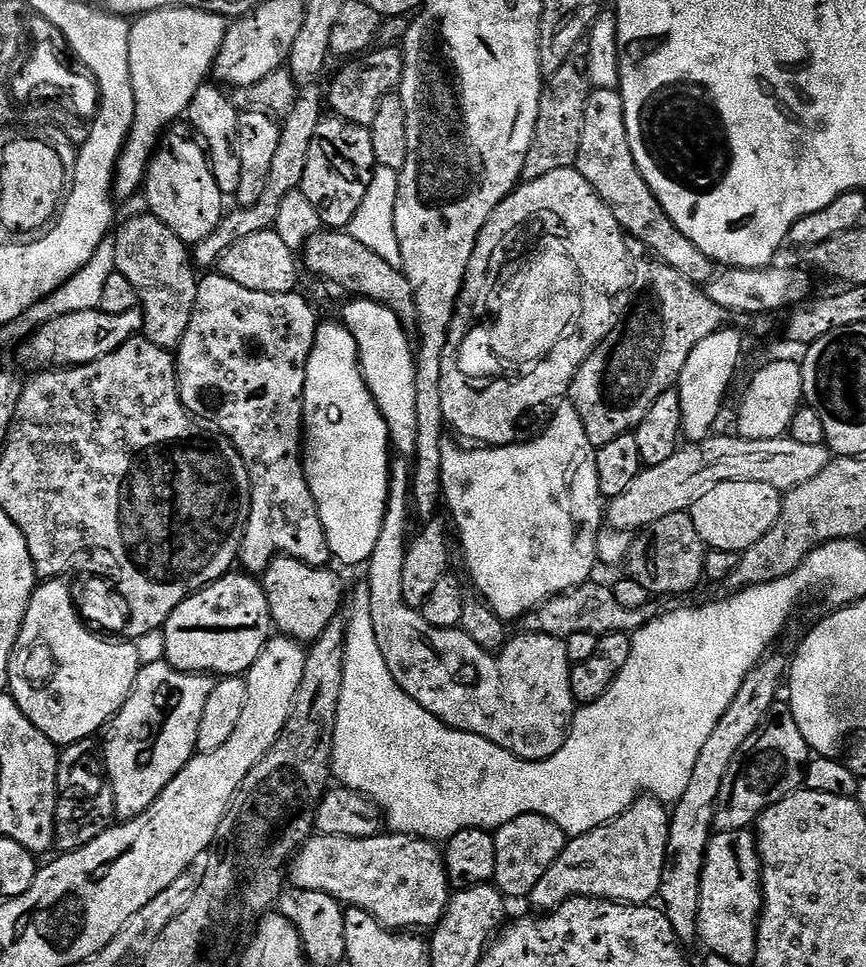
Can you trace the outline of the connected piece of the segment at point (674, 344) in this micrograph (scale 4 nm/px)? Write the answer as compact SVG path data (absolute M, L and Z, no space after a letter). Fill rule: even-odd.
M655 262L656 264L644 264L640 269L634 272L634 290L636 286L637 296L632 300L632 313L628 316L628 321L624 324L624 333L611 342L600 342L595 345L596 348L589 354L588 358L581 359L581 368L576 375L571 378L567 399L574 406L574 410L578 410L578 418L582 418L582 426L586 426L586 438L590 438L590 442L596 449L606 446L606 442L614 442L614 438L619 436L627 436L642 422L642 418L646 418L646 414L650 410L650 406L654 406L654 402L662 394L673 391L677 387L680 375L682 374L682 366L686 366L686 358L690 358L690 350L694 350L694 346L698 346L698 342L702 342L702 338L710 338L710 334L714 334L720 328L725 327L726 313L722 306L718 306L718 302L710 302L707 291L703 287L700 288L695 283L695 279L678 274L678 270L674 270L669 264L663 262Z

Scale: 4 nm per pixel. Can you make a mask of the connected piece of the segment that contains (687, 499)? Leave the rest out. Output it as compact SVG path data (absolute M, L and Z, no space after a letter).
M713 434L707 440L685 443L674 458L658 466L645 467L638 478L634 478L626 494L607 501L607 523L617 532L635 533L666 518L666 514L688 512L694 502L706 494L706 490L714 490L714 486L722 482L766 482L766 486L774 486L783 494L822 474L834 458L824 444L802 446L802 442L794 442L790 438L747 440L739 434L720 435Z

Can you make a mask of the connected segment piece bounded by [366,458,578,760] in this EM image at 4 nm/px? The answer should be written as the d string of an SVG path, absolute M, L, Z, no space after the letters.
M396 458L390 464L390 487L388 489L388 512L384 515L384 529L378 546L366 565L368 577L366 583L370 590L370 616L374 618L374 634L378 637L378 646L394 682L422 706L434 718L446 726L457 728L460 732L478 734L494 746L502 746L520 760L545 760L566 742L572 733L572 720L578 707L572 693L572 660L568 657L568 645L559 636L524 632L513 635L499 652L487 652L459 628L439 628L426 622L423 611L412 608L402 598L402 566L404 553L410 543L408 532L408 512L413 511L412 478L414 472L409 461Z

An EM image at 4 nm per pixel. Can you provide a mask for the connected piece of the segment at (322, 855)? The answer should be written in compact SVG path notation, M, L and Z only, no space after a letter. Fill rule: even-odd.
M381 834L361 840L313 835L312 839L307 840L304 847L296 853L290 865L290 884L300 892L318 890L330 894L345 906L366 910L379 924L393 930L435 928L436 923L443 918L450 899L448 871L444 865L443 851L431 840L399 834Z

